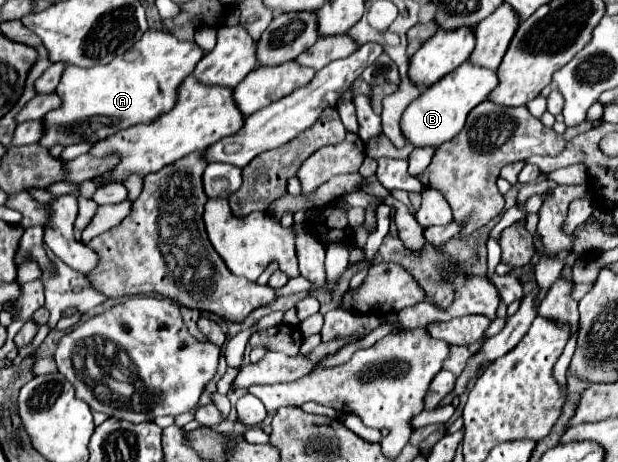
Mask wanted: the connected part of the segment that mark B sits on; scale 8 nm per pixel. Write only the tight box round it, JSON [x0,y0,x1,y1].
[401,63,497,149]

